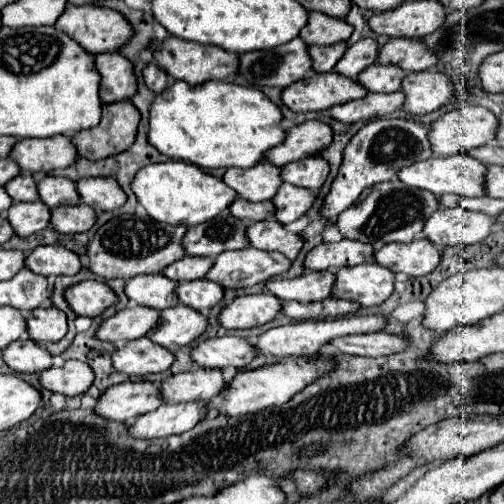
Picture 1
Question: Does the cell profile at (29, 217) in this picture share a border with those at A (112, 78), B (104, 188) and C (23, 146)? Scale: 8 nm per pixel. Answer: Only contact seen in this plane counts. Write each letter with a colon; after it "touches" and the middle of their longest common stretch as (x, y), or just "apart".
A: apart
B: apart
C: apart

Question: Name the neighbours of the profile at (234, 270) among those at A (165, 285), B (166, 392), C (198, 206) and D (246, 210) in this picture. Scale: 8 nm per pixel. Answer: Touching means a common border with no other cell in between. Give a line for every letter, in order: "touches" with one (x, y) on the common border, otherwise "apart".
A: apart
B: apart
C: apart
D: apart

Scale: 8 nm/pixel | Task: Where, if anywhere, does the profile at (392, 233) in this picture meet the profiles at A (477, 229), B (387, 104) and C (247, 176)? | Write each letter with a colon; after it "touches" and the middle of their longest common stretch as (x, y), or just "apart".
A: touches (427, 219)
B: apart
C: apart

